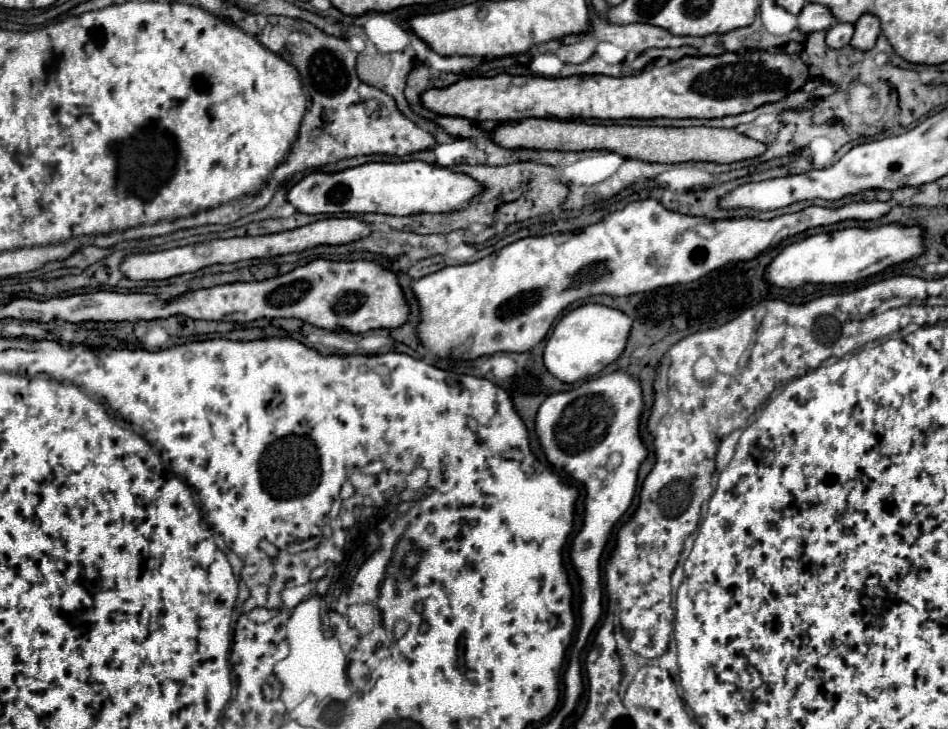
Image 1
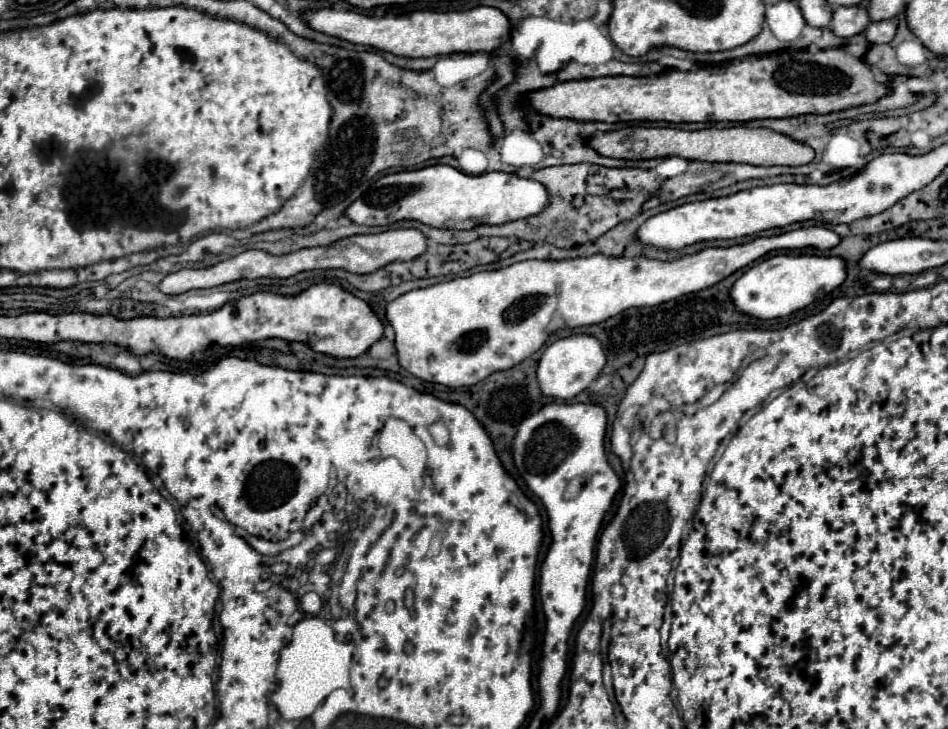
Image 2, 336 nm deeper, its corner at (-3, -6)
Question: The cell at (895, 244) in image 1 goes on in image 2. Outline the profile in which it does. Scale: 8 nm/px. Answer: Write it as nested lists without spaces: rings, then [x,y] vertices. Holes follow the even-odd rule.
[[[774,255],[754,267],[750,267],[734,285],[732,301],[738,311],[748,313],[758,319],[786,317],[798,309],[804,309],[812,301],[824,297],[826,293],[840,287],[846,279],[846,263],[838,257],[826,255]]]

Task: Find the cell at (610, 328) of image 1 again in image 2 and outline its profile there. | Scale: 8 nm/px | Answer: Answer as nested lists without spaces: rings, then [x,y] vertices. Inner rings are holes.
[[[570,335],[546,347],[546,351],[540,357],[536,377],[544,395],[568,401],[578,393],[582,393],[600,375],[604,365],[606,365],[606,355],[602,343],[594,335]]]

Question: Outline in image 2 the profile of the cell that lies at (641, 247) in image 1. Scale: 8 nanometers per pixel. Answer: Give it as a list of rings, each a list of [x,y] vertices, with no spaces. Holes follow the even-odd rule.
[[[822,225],[800,227],[788,233],[772,235],[772,237],[756,237],[742,245],[732,247],[706,247],[694,255],[684,255],[672,261],[650,259],[644,255],[636,257],[608,257],[604,253],[594,253],[588,257],[576,259],[560,259],[560,261],[518,261],[510,267],[502,267],[496,271],[480,271],[468,277],[456,277],[452,281],[442,281],[424,289],[408,291],[386,305],[386,317],[396,331],[396,351],[400,365],[412,375],[440,383],[446,387],[470,387],[486,379],[490,373],[510,369],[532,353],[536,353],[548,335],[558,329],[574,329],[582,325],[602,323],[608,317],[614,317],[630,307],[652,307],[664,301],[678,299],[682,295],[708,289],[718,281],[726,279],[734,271],[754,263],[776,249],[830,249],[840,243],[840,237]]]

